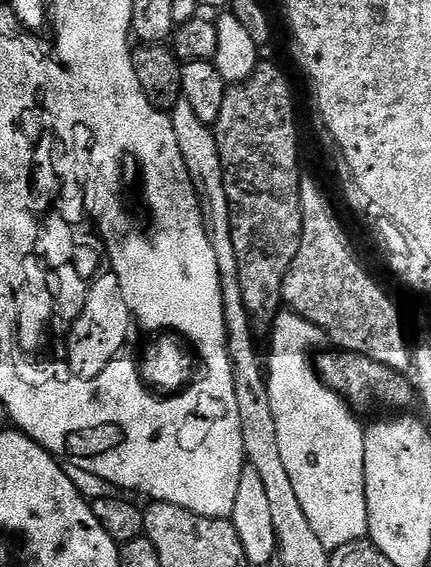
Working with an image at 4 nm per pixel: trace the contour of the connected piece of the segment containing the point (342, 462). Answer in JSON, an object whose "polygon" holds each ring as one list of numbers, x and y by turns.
{"polygon":[[281,310,276,315,276,321,270,325,270,337,272,336,272,349,266,352,266,379,268,382,268,393,270,394,270,407,274,409,274,422,278,425,278,447,282,454,282,463,286,465,286,471,290,473,290,482,294,482,294,491,298,493,298,502,302,506,302,511,306,514,306,519,310,521,310,527,314,529,314,534,318,534,322,546,326,549,346,546,346,542,363,540,368,534,368,511,366,510,366,486,364,485,364,434,365,425,359,424,357,413,348,407,348,402,332,388,326,387,321,382,319,374,316,373,313,353,308,353,311,348,319,349,320,343,325,343,324,331,314,322,302,318,297,312,291,310]]}

